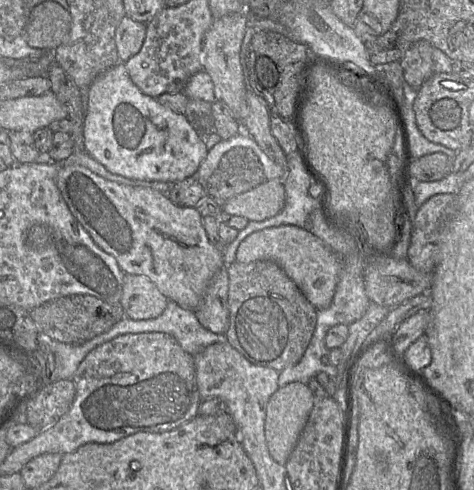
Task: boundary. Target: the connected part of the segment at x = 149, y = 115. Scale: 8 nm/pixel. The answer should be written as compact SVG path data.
M118 62L115 66L100 74L89 87L88 109L84 122L84 149L93 159L102 164L113 174L132 180L172 182L174 184L195 176L208 153L203 137L194 130L185 115L175 113L171 109L160 104L157 99L143 94L130 79L123 62Z

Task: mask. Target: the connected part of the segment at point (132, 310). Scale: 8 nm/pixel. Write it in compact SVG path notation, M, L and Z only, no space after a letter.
M126 274L120 306L127 318L148 320L160 316L169 299L144 275Z

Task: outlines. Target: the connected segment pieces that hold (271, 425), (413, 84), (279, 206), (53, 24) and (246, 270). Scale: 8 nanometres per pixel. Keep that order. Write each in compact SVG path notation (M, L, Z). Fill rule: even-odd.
M291 382L270 397L265 418L265 439L271 457L285 465L294 450L314 406L314 394L307 384Z
M417 41L406 49L399 61L405 83L414 90L434 75L433 48L427 41Z
M266 180L248 192L232 197L221 208L229 215L258 222L277 215L284 208L285 202L282 180Z
M44 1L31 10L24 33L30 47L53 52L67 39L70 29L69 11L57 2Z
M272 261L237 263L228 267L229 328L225 341L250 363L281 372L296 365L303 357L313 336L317 309L307 300L283 269Z

